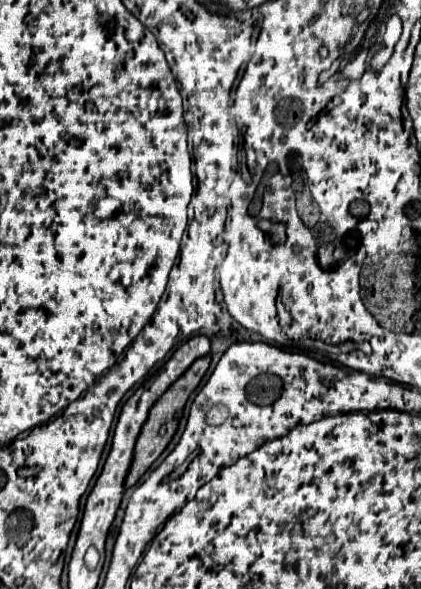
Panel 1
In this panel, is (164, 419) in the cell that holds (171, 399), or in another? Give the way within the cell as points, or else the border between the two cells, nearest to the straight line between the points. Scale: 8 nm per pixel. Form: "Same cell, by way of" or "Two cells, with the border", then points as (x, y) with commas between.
Same cell, by way of (167, 409)

